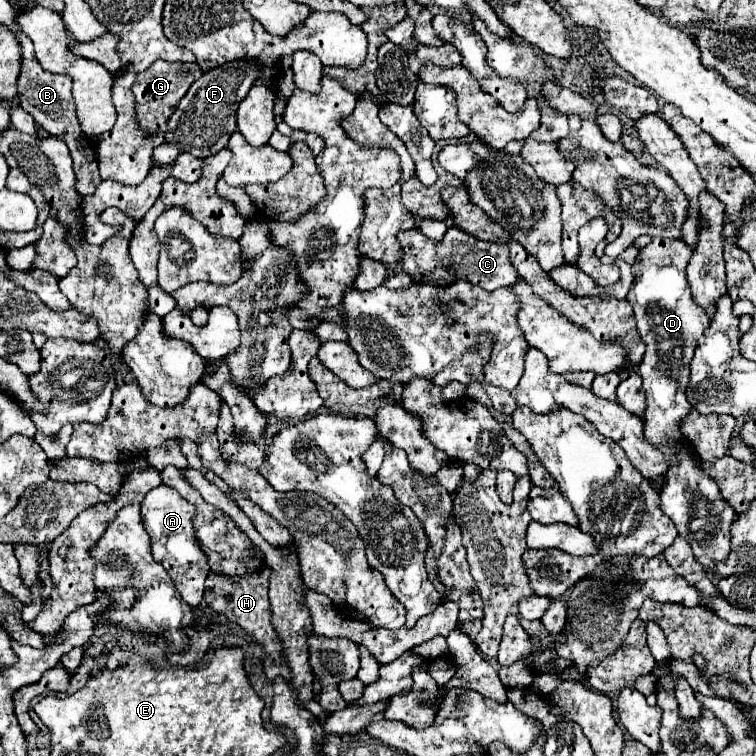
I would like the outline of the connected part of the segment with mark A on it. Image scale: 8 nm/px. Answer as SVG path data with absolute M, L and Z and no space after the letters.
M161 484L159 488L151 490L145 496L141 504L141 518L147 534L151 536L153 559L159 562L171 576L183 600L191 608L199 606L205 592L205 578L209 574L209 566L207 566L207 556L195 538L195 528L193 528L195 508L185 498L181 498L171 486Z

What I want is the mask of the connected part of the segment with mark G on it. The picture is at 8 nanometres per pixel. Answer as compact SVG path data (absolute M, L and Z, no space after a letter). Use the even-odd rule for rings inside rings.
M157 60L145 72L139 72L135 84L131 86L131 92L135 94L135 114L139 128L145 130L145 134L167 132L167 118L171 118L175 106L179 106L179 100L191 88L191 82L195 82L201 74L203 72L199 68L195 72L183 74L183 62L165 62L165 60Z

